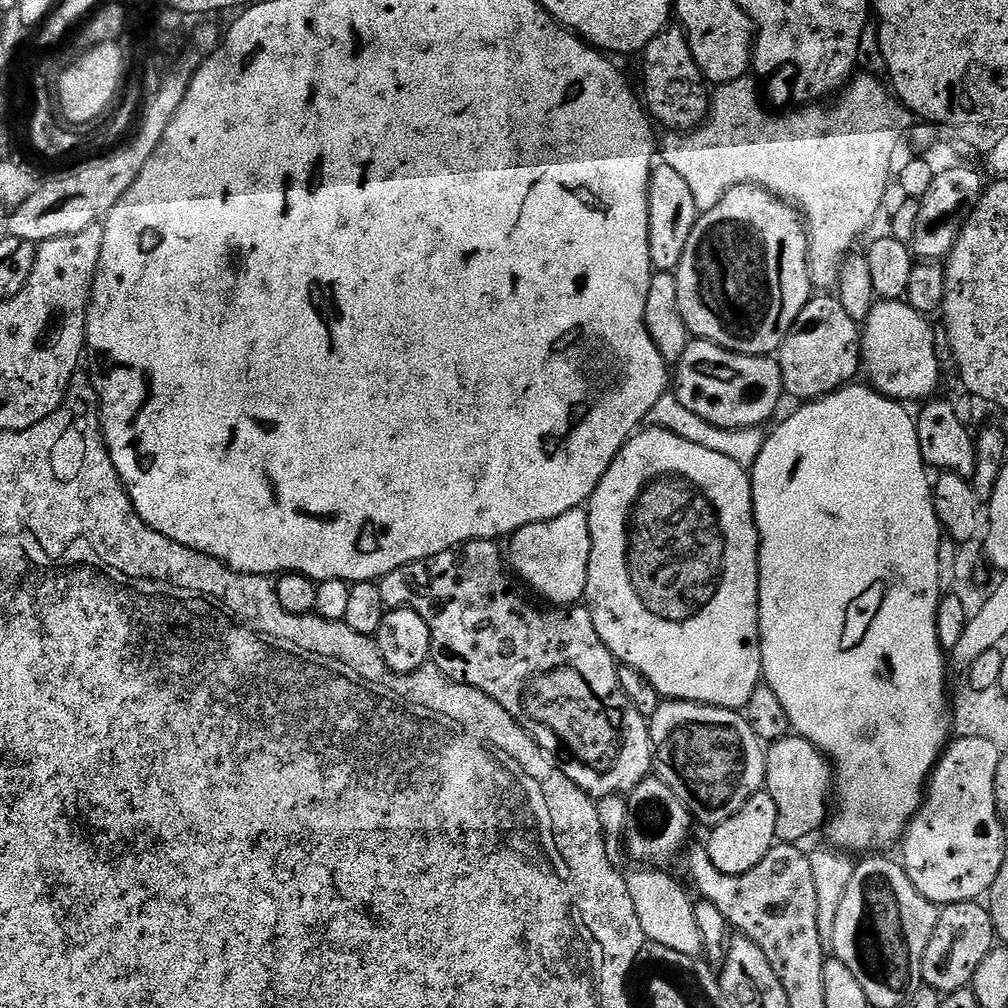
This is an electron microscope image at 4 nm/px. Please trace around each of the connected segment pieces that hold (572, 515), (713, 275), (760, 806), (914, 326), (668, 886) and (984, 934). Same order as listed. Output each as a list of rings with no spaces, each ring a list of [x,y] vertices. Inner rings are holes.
[[[579,507],[574,510],[566,510],[566,514],[558,514],[558,518],[550,518],[546,522],[534,522],[530,526],[522,526],[522,530],[512,533],[506,544],[506,560],[511,571],[519,579],[521,576],[541,596],[541,598],[539,597],[541,601],[552,606],[576,606],[584,600],[591,545],[588,513],[583,507]]]
[[[739,184],[726,193],[718,206],[703,213],[702,220],[708,223],[708,229],[704,237],[702,232],[700,245],[698,240],[691,257],[696,277],[683,277],[679,286],[681,308],[691,335],[747,356],[779,353],[814,296],[810,235],[801,213],[757,184]]]
[[[766,790],[755,792],[752,797],[736,813],[715,825],[706,841],[710,854],[710,862],[722,870],[722,874],[746,874],[746,870],[754,870],[766,854],[776,847],[776,831],[778,830],[778,806],[774,806],[774,798]]]
[[[901,300],[877,301],[861,335],[861,359],[871,387],[892,400],[931,399],[940,384],[940,360],[931,321]]]
[[[640,866],[637,872],[627,873],[630,899],[634,901],[634,911],[638,914],[638,926],[642,926],[645,940],[653,940],[666,949],[678,954],[699,957],[704,951],[702,934],[698,931],[698,918],[694,918],[696,909],[689,889],[674,880],[666,870],[656,866]]]
[[[967,900],[943,905],[922,958],[920,974],[923,983],[941,994],[969,987],[978,966],[982,966],[982,958],[986,958],[997,944],[992,916],[983,903]]]

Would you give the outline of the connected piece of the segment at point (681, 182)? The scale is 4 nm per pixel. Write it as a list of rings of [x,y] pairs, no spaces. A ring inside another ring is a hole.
[[[661,163],[652,171],[651,186],[648,188],[650,198],[650,256],[652,267],[656,272],[677,271],[676,267],[685,260],[690,252],[696,232],[696,220],[701,219],[702,213],[694,202],[694,193],[690,185],[666,163]],[[692,235],[693,240],[692,240]],[[688,243],[689,248],[688,248]],[[688,252],[688,253],[687,253]]]

